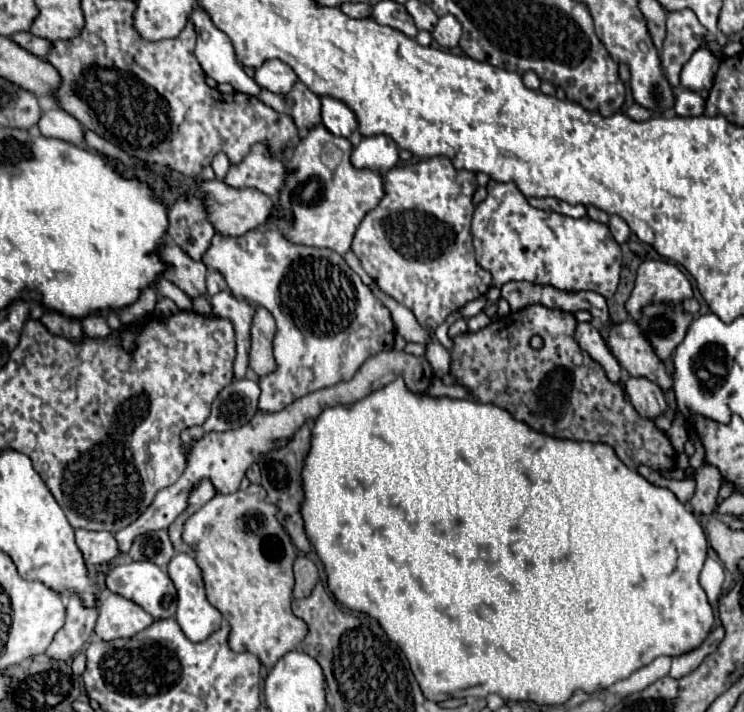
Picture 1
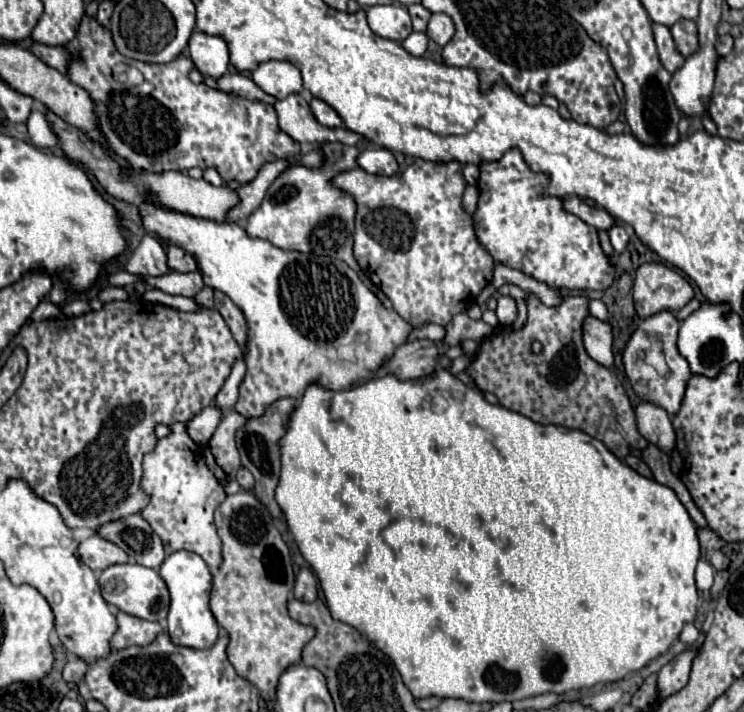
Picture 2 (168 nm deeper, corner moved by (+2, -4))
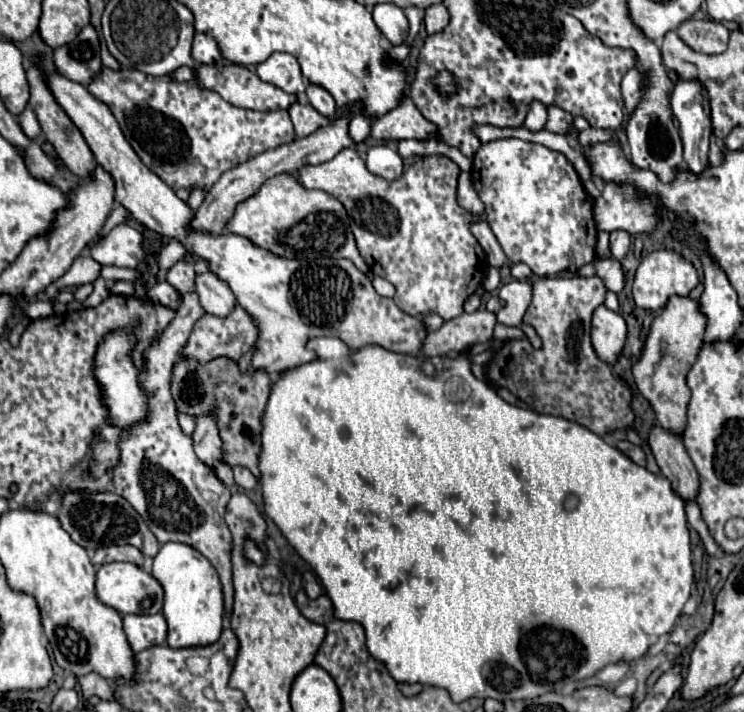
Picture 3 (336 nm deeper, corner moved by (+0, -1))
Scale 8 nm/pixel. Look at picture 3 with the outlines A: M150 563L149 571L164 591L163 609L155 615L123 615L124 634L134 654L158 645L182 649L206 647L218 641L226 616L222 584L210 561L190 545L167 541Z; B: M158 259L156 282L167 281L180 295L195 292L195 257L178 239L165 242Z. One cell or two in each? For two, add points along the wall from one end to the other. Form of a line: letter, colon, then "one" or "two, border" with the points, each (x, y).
A: two, border (162, 612), (166, 624), (166, 644)
B: two, border (192, 256), (176, 262), (167, 271), (166, 280)

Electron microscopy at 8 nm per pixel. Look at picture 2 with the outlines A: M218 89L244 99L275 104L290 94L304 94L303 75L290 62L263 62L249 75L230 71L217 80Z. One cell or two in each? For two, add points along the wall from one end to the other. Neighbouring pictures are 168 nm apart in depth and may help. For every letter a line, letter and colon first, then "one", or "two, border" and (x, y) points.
A: two, border (249, 74), (250, 78), (260, 88), (277, 99)

